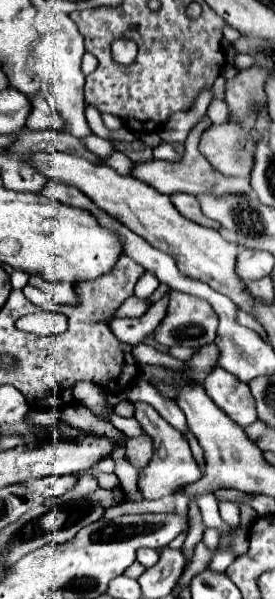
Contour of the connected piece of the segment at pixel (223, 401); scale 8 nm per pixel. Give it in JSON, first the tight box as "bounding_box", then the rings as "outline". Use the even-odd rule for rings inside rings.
{"bounding_box":[205,370,257,426],"outline":[[[213,370],[205,382],[205,392],[209,398],[239,426],[249,426],[257,420],[257,412],[253,406],[253,396],[247,384],[237,382],[233,374],[227,370]]]}

